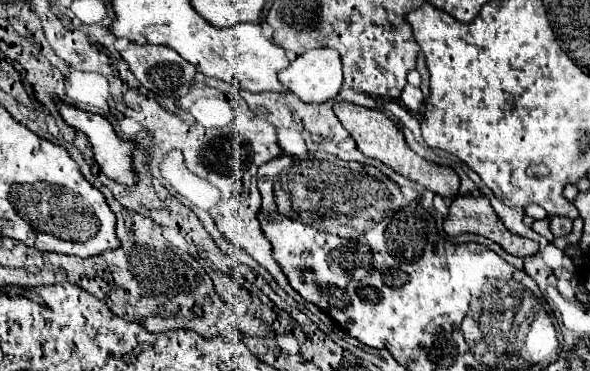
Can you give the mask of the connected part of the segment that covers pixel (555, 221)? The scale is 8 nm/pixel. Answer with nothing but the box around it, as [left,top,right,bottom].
[551,216,571,238]

